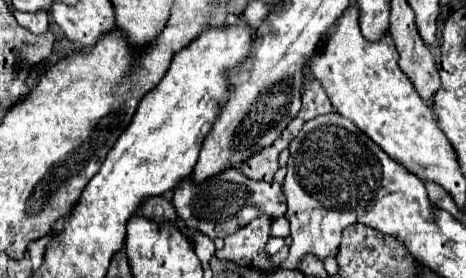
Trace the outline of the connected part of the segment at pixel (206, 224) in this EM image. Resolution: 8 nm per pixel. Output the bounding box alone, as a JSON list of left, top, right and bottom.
[170,170,286,238]

